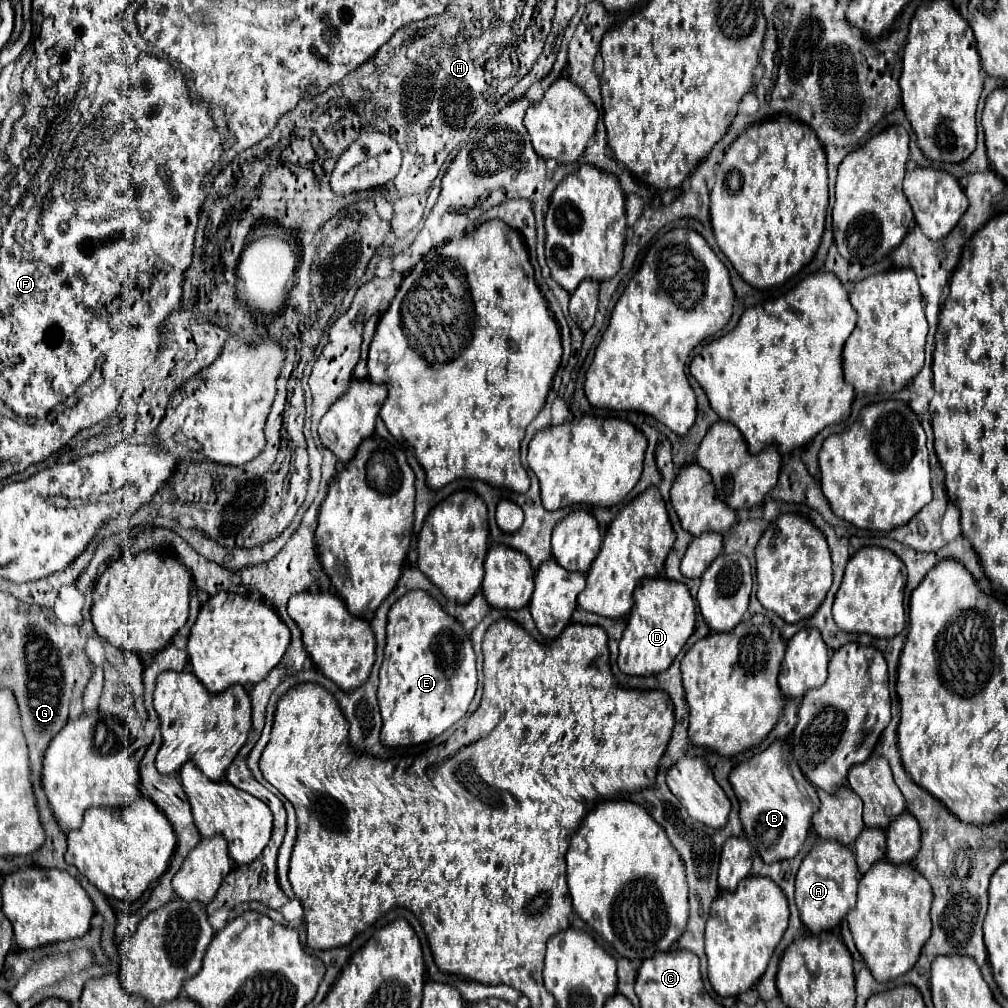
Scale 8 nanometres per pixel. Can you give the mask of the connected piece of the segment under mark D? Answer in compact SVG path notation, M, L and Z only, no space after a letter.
M647 578L635 588L635 606L631 608L627 628L619 642L621 672L633 676L651 676L667 670L683 650L695 630L695 602L685 584L667 578Z

